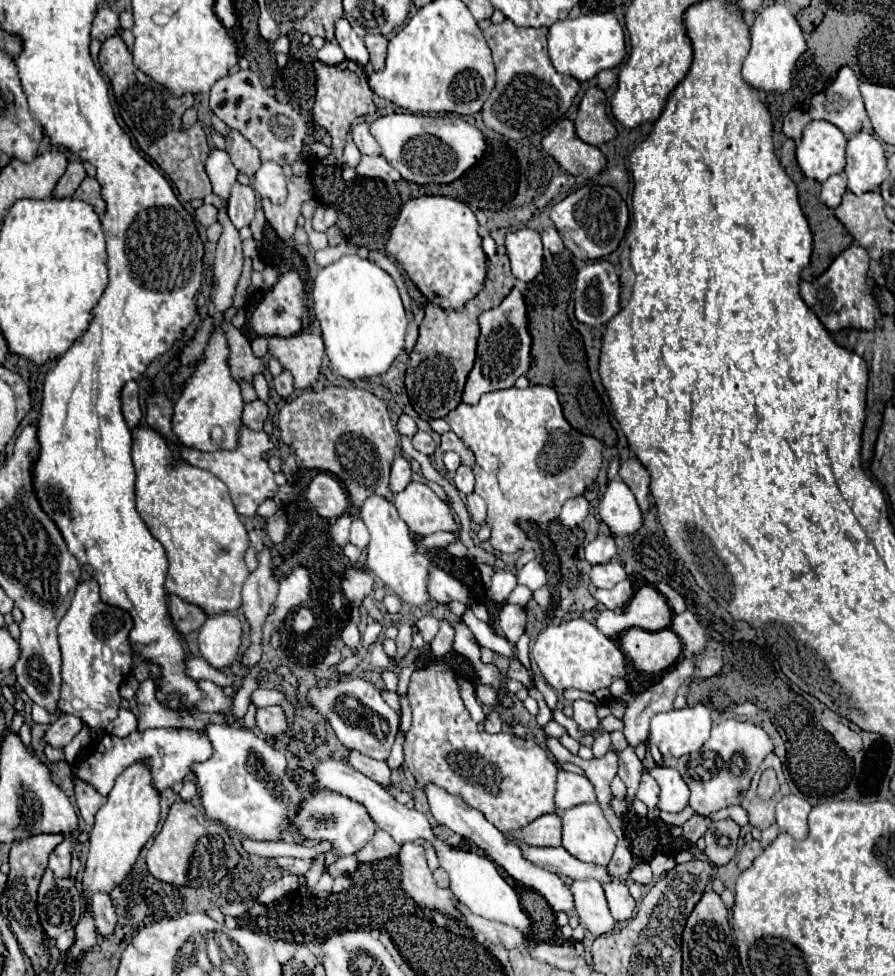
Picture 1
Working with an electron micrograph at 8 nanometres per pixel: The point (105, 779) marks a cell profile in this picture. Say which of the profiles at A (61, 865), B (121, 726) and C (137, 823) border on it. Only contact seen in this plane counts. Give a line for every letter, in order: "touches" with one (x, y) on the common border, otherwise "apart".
A: apart
B: touches (120, 736)
C: touches (131, 764)

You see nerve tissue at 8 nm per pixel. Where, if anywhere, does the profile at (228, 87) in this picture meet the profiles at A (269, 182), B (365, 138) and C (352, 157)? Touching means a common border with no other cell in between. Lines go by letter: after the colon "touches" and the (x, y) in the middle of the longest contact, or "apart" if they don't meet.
A: touches (274, 161)
B: apart
C: apart

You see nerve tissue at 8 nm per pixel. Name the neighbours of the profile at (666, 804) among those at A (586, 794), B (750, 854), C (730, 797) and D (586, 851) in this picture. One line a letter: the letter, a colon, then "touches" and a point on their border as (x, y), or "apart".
A: apart
B: apart
C: touches (684, 781)
D: apart

